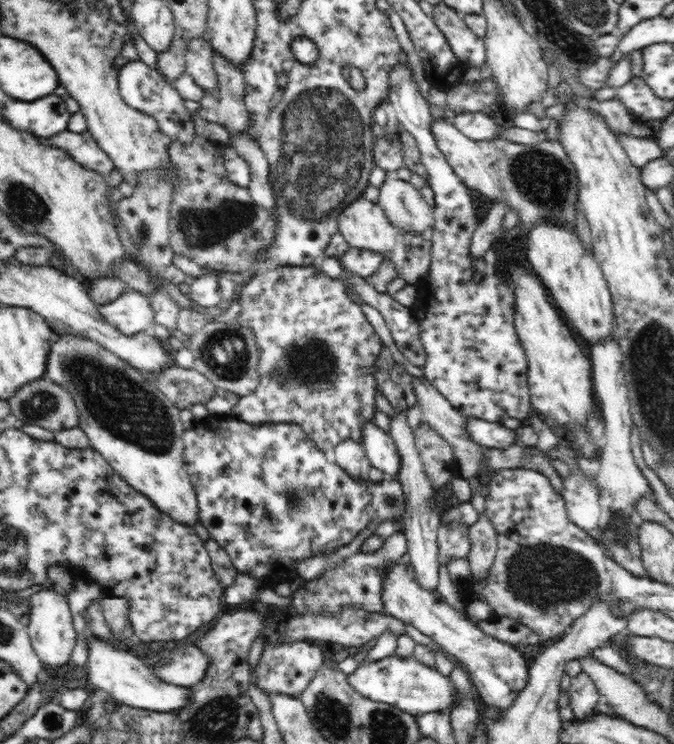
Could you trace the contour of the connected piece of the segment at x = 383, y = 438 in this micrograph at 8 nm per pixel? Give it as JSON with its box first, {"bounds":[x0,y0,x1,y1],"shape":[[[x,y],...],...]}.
{"bounds":[361,421,400,478],"shape":[[[366,421],[361,426],[361,445],[372,467],[397,478],[400,468],[400,453],[393,438],[374,421]]]}

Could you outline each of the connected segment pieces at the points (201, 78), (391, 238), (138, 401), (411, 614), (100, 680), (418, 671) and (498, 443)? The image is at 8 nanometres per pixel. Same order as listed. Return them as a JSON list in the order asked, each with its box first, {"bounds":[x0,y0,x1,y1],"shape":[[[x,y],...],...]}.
[{"bounds":[186,40,218,92],"shape":[[[192,40],[186,52],[187,73],[205,92],[216,90],[218,79],[213,67],[213,51],[208,40]]]},{"bounds":[338,195,432,286],"shape":[[[362,195],[356,197],[338,213],[338,232],[346,239],[350,248],[368,250],[377,254],[385,254],[388,262],[395,262],[398,277],[408,285],[417,286],[424,279],[432,261],[432,246],[429,233],[424,235],[409,235],[408,231],[395,226],[389,219],[379,203],[371,202]]]},{"bounds":[44,332,200,527],"shape":[[[55,332],[53,333],[54,340],[51,342],[52,348],[50,348],[50,352],[48,352],[44,376],[73,395],[75,405],[79,412],[78,427],[80,427],[88,437],[89,446],[96,449],[126,483],[132,486],[132,488],[135,488],[138,492],[146,495],[147,498],[154,503],[156,507],[164,511],[166,515],[172,517],[172,519],[178,521],[178,523],[192,525],[192,527],[194,527],[195,522],[199,519],[200,508],[198,508],[198,499],[196,499],[194,487],[189,479],[189,474],[187,473],[185,462],[183,461],[183,450],[185,446],[182,436],[185,428],[183,422],[180,420],[179,408],[172,404],[170,399],[164,396],[158,387],[154,387],[154,384],[148,381],[148,379],[141,374],[141,371],[132,367],[128,362],[121,360],[118,356],[115,356],[110,350],[105,350],[100,343],[92,341],[92,339],[88,339],[88,337],[74,335],[74,333],[62,333],[61,335],[55,334]]]},{"bounds":[381,561,529,710],"shape":[[[400,561],[388,563],[381,575],[384,612],[400,619],[404,624],[412,624],[422,634],[430,636],[448,657],[460,663],[470,674],[480,701],[488,707],[508,710],[528,680],[529,666],[522,655],[512,645],[484,634],[467,615],[448,605],[436,589],[424,589],[418,583],[414,567],[410,563],[408,566],[400,564]]]},{"bounds":[85,635,190,714],"shape":[[[94,635],[89,637],[88,660],[85,665],[88,668],[88,682],[92,682],[97,689],[108,692],[120,704],[159,714],[176,714],[190,704],[188,688],[158,678],[142,658],[106,639]]]},{"bounds":[348,653,459,716],"shape":[[[391,653],[378,661],[362,663],[348,675],[348,683],[365,698],[390,704],[416,716],[428,712],[451,712],[459,702],[452,679],[412,655],[402,659]]]},{"bounds":[464,417,518,449],"shape":[[[472,417],[466,422],[464,430],[475,443],[488,449],[504,449],[518,443],[516,431],[498,422]]]}]

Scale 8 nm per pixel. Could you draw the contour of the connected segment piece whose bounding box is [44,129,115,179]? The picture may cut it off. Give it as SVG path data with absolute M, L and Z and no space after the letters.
M88 129L82 132L66 130L52 136L52 138L46 138L44 141L48 145L64 149L82 167L92 169L106 179L112 169L115 168L108 153L104 152L104 149L100 149L100 145L96 143Z

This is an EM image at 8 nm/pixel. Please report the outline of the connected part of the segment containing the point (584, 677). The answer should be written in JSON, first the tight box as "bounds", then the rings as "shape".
{"bounds":[568,671,602,721],"shape":[[[580,671],[571,677],[568,704],[574,712],[576,721],[584,721],[596,713],[597,702],[602,699],[597,693],[597,686],[590,675]]]}

